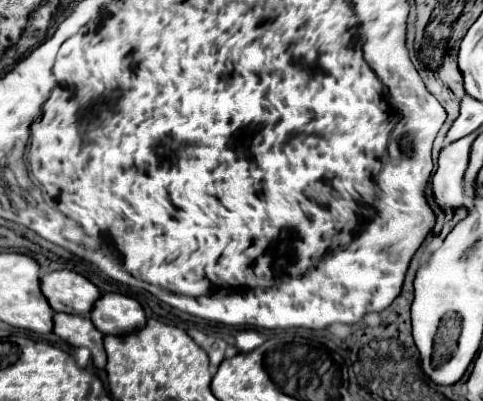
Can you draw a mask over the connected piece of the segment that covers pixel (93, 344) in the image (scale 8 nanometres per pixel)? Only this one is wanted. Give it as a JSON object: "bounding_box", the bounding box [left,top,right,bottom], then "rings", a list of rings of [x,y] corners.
{"bounding_box":[53,312,105,368],"rings":[[[57,312],[53,316],[53,332],[69,342],[71,346],[85,346],[93,354],[93,364],[97,368],[105,366],[105,350],[103,350],[103,336],[93,328],[89,316],[73,316]]]}

